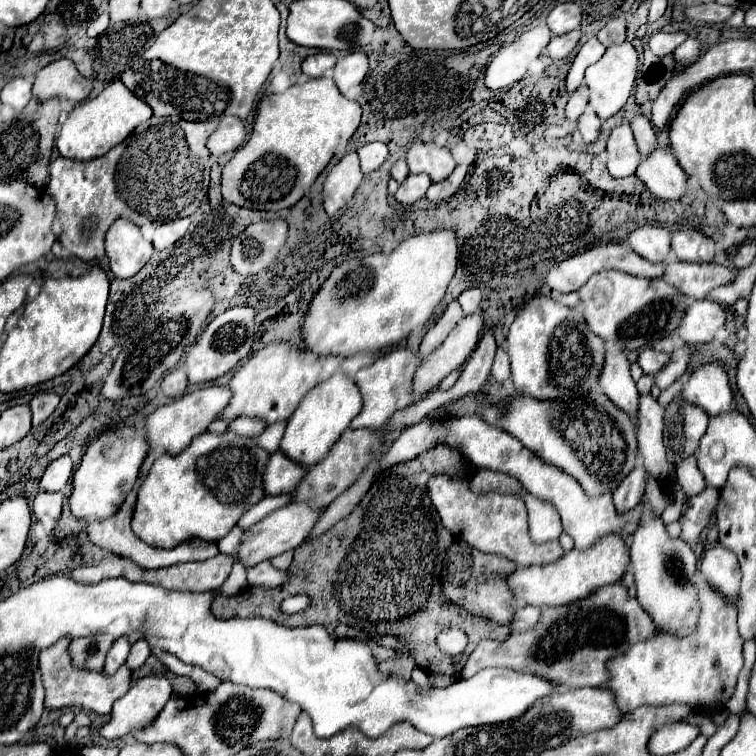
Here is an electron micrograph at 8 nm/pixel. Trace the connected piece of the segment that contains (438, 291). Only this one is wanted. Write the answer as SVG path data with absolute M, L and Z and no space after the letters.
M433 231L405 239L391 253L373 253L373 255L343 261L331 271L331 275L323 281L321 289L309 301L309 309L299 329L307 349L313 351L315 355L333 355L347 359L357 353L369 353L369 351L373 353L399 345L403 339L407 339L407 335L413 329L423 327L433 315L457 269L457 255L459 255L459 247L455 233Z

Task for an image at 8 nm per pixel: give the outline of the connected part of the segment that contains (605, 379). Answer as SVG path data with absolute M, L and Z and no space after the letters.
M607 351L605 363L599 373L599 389L633 421L637 421L639 409L639 391L629 373L629 359L623 351Z

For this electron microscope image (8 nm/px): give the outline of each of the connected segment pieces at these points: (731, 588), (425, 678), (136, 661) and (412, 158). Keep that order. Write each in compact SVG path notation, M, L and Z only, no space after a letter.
M713 543L711 549L705 551L701 557L699 571L707 577L709 585L721 591L725 597L733 599L739 593L741 583L741 571L735 553L731 553L727 547Z
M419 667L413 669L413 677L411 677L411 679L413 679L413 683L415 683L421 691L431 691L431 689L433 689L433 685L429 683L429 675L427 675L425 671L421 671Z
M137 641L137 643L131 647L125 665L127 665L131 671L135 671L135 669L139 669L139 667L145 663L145 659L149 657L149 653L151 653L151 651L149 651L149 645L147 645L145 641Z
M425 143L411 145L407 153L407 163L411 173L427 173L431 181L443 181L447 179L455 165L455 159L451 157L449 149L445 147L429 147Z

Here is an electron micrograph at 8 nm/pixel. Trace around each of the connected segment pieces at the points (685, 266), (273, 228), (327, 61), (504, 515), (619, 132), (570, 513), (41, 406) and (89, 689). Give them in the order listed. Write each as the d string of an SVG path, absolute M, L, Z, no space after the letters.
M671 261L665 271L665 281L675 285L679 293L697 299L707 295L711 287L727 285L731 277L735 277L733 267L725 267L719 263L681 263L681 261Z
M283 219L249 225L231 247L233 269L241 275L255 275L269 267L285 245L287 229Z
M315 53L315 55L309 55L305 61L303 61L303 73L307 77L323 77L327 75L337 63L337 57L333 53Z
M447 475L431 477L427 483L427 491L443 525L457 539L467 541L471 547L483 553L503 555L515 561L519 567L547 565L557 561L563 555L559 541L547 541L541 545L531 541L529 527L527 527L527 509L523 499L519 499L517 495L499 493L499 491L473 493L469 487L469 479L451 479Z
M623 123L613 129L607 141L607 169L613 177L629 177L635 173L641 155L635 145L635 137L631 133L629 123Z
M473 415L451 417L451 419L441 417L445 420L432 419L435 419L435 417L425 417L423 421L407 427L393 441L393 445L389 447L389 453L385 453L383 461L379 463L379 473L383 473L385 469L395 467L399 463L411 461L411 459L419 457L423 451L443 443L457 449L465 459L469 459L473 463L473 467L491 469L491 471L511 475L517 481L521 481L521 485L529 493L533 493L541 501L553 503L553 507L561 515L561 523L563 523L565 533L573 537L577 549L589 549L601 537L611 535L611 533L619 533L619 535L635 533L635 529L639 527L639 507L635 507L635 511L619 515L615 511L611 493L603 493L599 497L587 497L587 493L583 493L583 487L579 485L579 481L575 481L575 477L567 475L567 473L561 473L561 469L555 469L555 465L547 465L545 461L539 461L539 457L535 457L535 453L531 453L527 447L523 447L513 435L505 433L503 429L499 429L495 425L485 423L481 417Z
M39 391L33 399L31 399L31 411L33 411L33 427L39 427L59 405L59 395L55 393L43 393Z
M63 637L49 649L41 649L39 653L39 673L43 679L45 687L45 709L65 709L65 707L79 707L93 711L97 715L111 715L111 705L115 699L125 695L125 689L129 689L129 679L131 671L125 669L125 665L111 677L105 677L101 671L85 671L85 669L75 669L71 665L71 657L67 653L69 639Z

